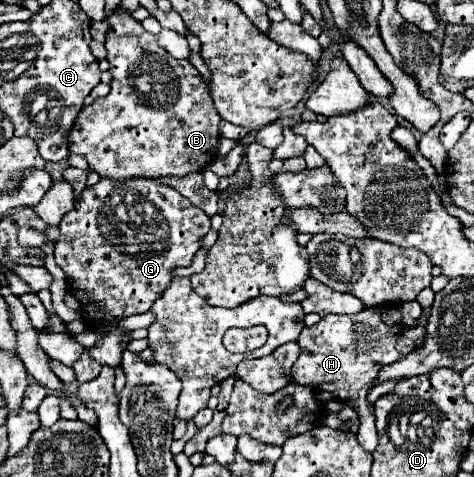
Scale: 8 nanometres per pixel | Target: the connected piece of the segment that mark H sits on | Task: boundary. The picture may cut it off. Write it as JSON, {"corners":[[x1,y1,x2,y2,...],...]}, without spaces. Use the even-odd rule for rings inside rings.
{"corners":[[365,307,361,313,355,315,327,315,317,325,305,327,297,339,301,355,291,369,295,383,309,385,317,391,329,391,335,395,335,399,351,405,359,413,361,425,355,437,357,443,367,449,367,453,373,453,377,447,373,407,365,399,371,381,377,377,377,371,383,365,395,363,397,359,405,357,425,333,425,325,387,325,383,321,383,313,387,309,389,307]]}

